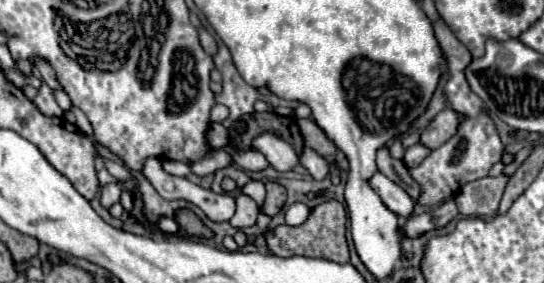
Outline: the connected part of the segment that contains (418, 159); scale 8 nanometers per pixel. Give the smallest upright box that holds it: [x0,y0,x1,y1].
[403,144,429,168]

